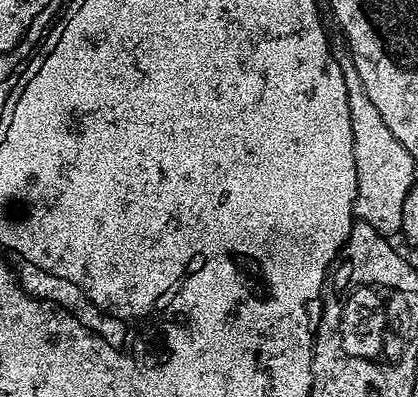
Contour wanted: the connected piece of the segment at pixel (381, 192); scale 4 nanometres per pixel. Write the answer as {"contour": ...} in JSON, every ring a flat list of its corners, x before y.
{"contour":[[350,58,340,59,339,65,345,74,345,86,349,90,349,116,353,118,353,154,357,166,357,198,355,215,373,230,391,238,399,232,395,226,395,208,391,208,391,138,393,130,385,126,377,106,369,102,369,94,361,86,354,62]]}

